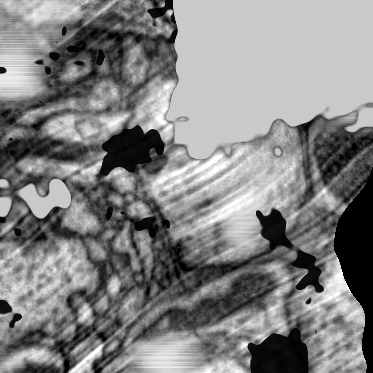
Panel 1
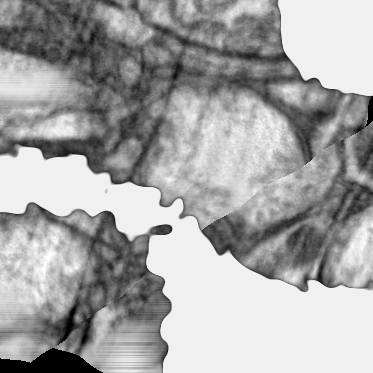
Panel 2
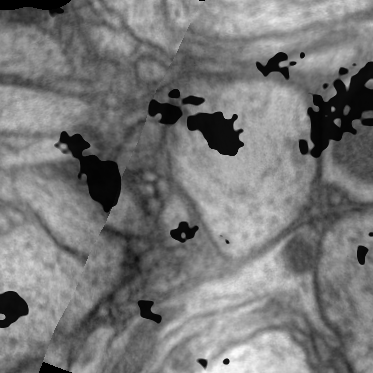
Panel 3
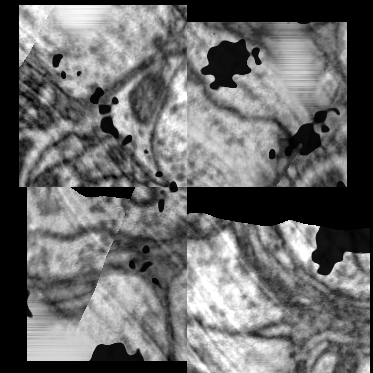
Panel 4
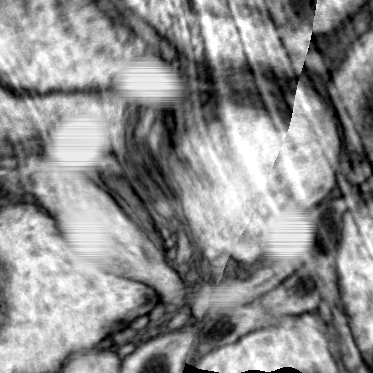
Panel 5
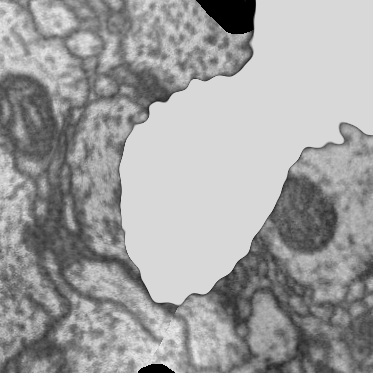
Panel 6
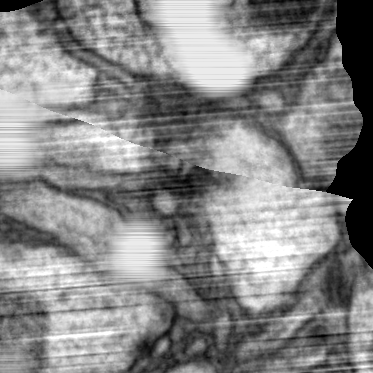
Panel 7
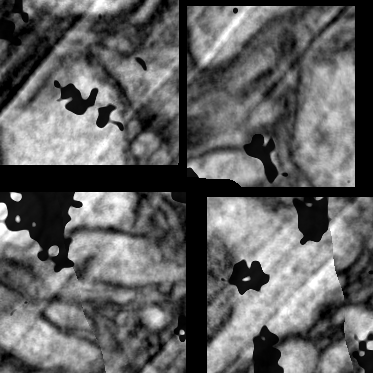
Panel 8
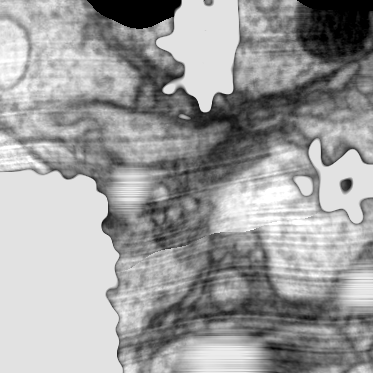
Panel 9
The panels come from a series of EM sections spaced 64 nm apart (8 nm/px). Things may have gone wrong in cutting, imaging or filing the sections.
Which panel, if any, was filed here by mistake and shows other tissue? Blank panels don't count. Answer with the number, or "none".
6

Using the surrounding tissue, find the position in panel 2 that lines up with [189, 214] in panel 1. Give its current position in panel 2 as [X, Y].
[198, 204]

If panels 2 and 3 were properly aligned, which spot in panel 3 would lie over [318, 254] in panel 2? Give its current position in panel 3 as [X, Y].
[308, 266]

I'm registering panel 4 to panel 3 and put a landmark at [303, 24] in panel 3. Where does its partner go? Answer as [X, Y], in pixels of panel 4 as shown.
[143, 225]

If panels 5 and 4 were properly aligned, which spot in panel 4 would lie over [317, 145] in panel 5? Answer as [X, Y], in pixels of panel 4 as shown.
[148, 346]

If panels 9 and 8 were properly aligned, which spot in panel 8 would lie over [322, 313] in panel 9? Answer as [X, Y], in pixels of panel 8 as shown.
[232, 78]

